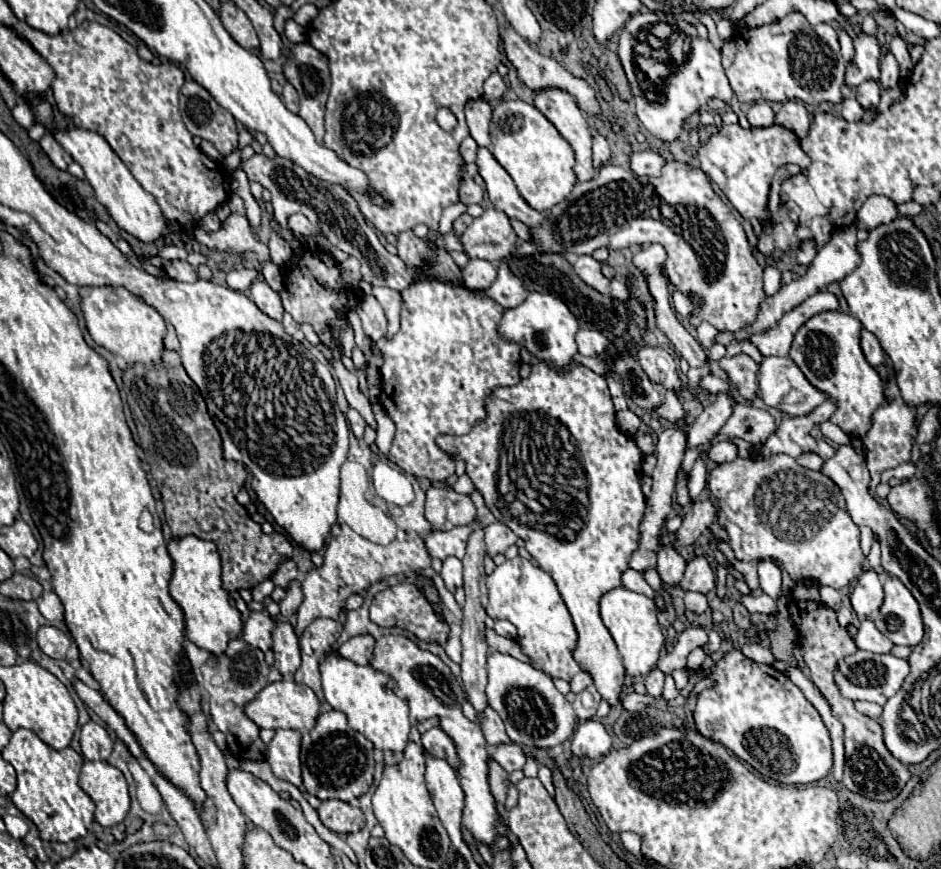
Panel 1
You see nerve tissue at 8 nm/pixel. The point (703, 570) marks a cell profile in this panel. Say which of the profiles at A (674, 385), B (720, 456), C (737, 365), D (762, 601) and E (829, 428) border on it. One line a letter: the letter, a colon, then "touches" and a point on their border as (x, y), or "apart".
A: apart
B: apart
C: apart
D: apart
E: apart

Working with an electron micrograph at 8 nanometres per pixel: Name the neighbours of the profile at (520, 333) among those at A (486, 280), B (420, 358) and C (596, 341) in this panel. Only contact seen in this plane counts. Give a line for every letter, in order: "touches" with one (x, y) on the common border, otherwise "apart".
A: apart
B: touches (503, 335)
C: touches (575, 340)

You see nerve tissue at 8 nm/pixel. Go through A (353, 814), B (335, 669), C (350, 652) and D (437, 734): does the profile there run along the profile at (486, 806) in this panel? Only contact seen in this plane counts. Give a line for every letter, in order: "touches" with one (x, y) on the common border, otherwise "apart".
A: apart
B: touches (394, 691)
C: touches (373, 651)
D: touches (454, 744)

